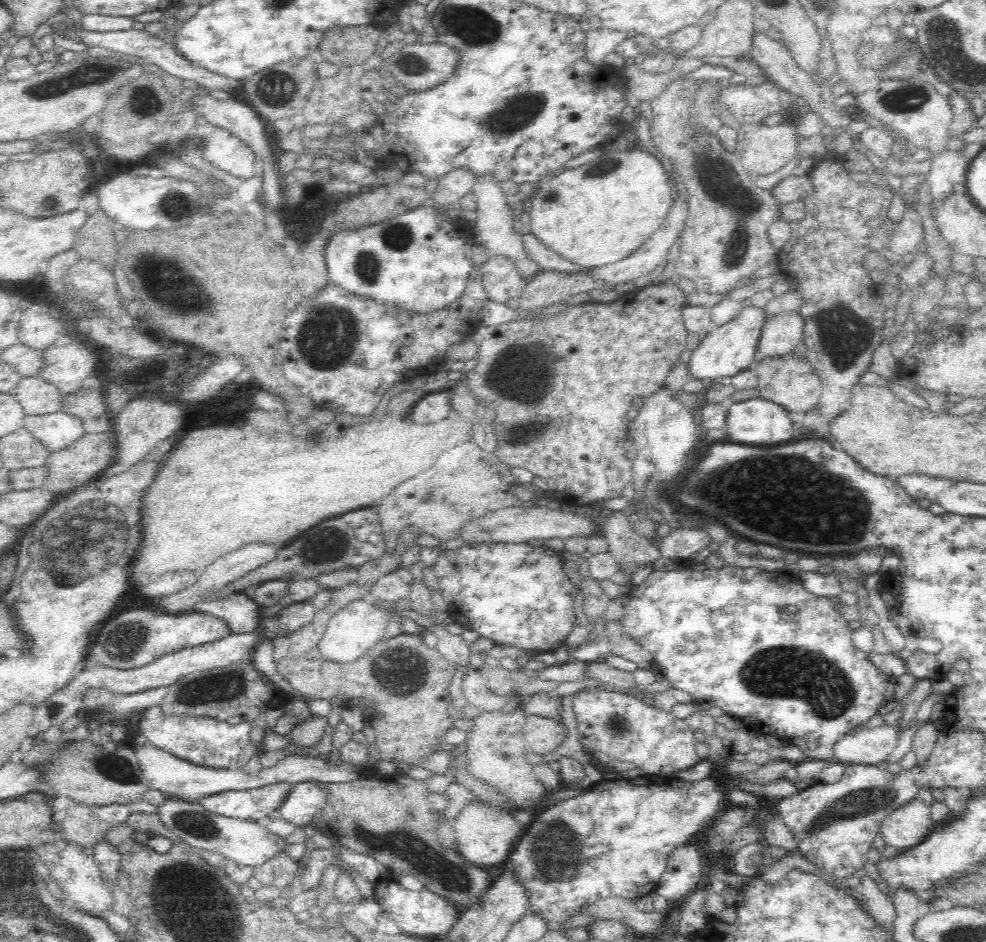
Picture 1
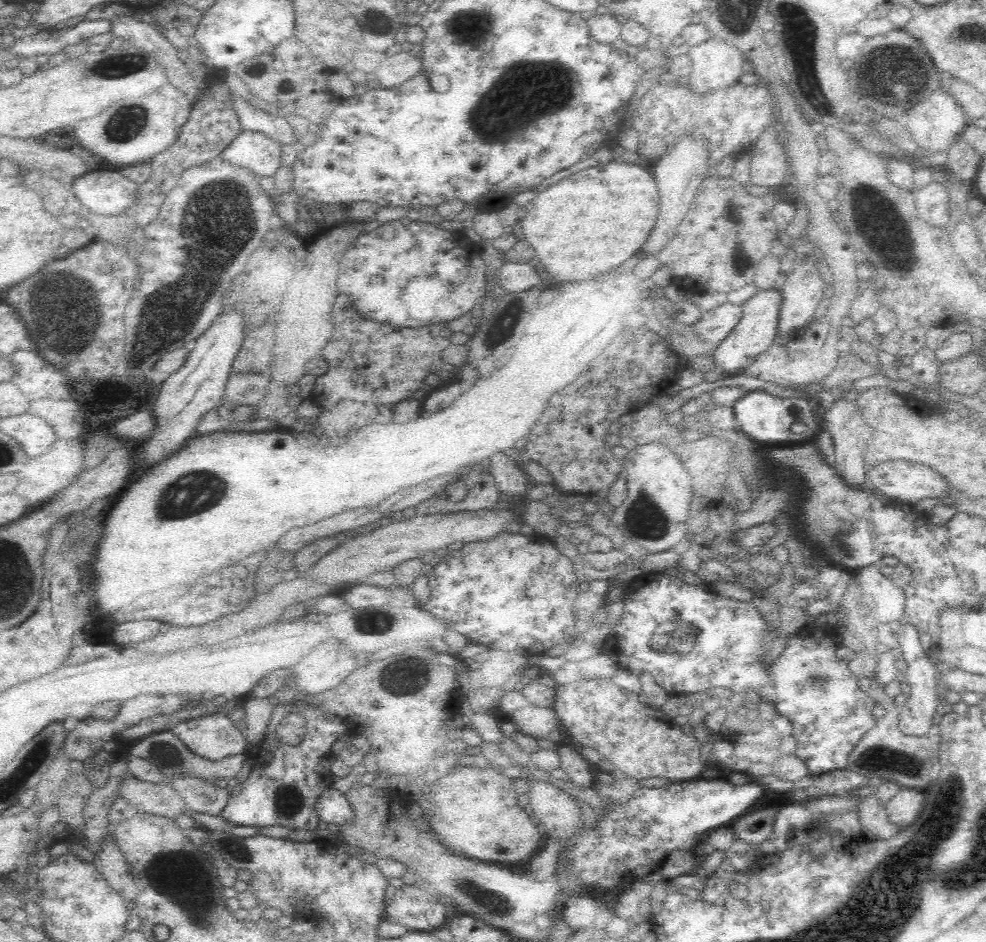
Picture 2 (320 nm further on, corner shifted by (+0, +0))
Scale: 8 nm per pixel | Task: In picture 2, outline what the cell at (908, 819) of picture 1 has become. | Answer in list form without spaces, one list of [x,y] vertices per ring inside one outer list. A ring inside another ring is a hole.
[[[901,788],[898,793],[885,804],[888,819],[900,830],[913,824],[923,810],[925,794],[917,789]]]

